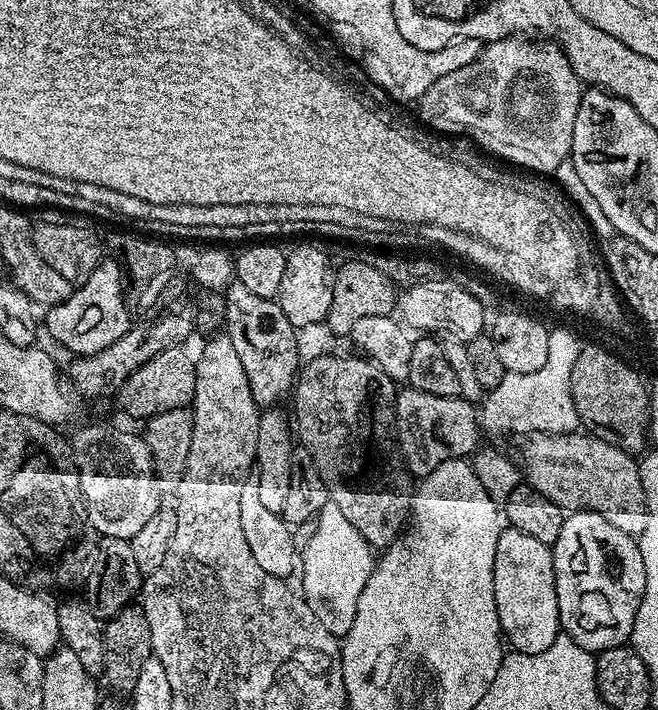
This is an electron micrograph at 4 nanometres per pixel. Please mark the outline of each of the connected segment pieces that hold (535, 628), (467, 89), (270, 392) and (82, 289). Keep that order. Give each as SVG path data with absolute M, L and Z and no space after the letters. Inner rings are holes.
M511 526L505 527L498 538L498 554L494 556L494 606L498 606L498 622L500 631L511 651L521 652L522 654L542 654L554 642L554 638L561 635L560 615L558 614L558 594L556 593L556 575L554 574L554 562L552 561L552 549L547 544L538 542L538 538L530 538L530 534L522 534L522 530Z
M507 36L505 40L485 43L476 60L462 66L462 70L454 70L438 78L438 82L434 82L434 86L430 86L418 101L419 119L437 133L467 137L485 153L501 156L509 165L529 168L532 174L554 174L558 166L571 157L574 118L578 118L581 95L582 82L569 66L559 44Z
M233 282L223 295L226 306L223 323L228 326L226 335L234 342L234 350L238 350L238 358L246 370L257 408L267 410L279 405L279 400L287 392L289 395L293 391L302 367L300 348L296 345L298 329L292 325L290 318L286 318L286 314L282 314L279 302L262 298L259 294L246 290L246 286Z
M101 259L90 278L86 278L84 284L73 287L70 298L66 298L60 304L51 305L47 309L48 317L42 320L43 327L48 327L49 334L66 351L72 352L73 357L98 354L114 342L118 342L118 338L122 338L122 334L128 332L130 308L127 303L124 305L126 284L123 279L120 281L122 264L119 259L116 260Z

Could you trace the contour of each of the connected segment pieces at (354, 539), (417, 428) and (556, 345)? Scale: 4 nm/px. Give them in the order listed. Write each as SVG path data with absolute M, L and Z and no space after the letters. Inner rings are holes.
M329 503L316 517L316 521L318 530L314 530L314 539L310 546L302 549L303 591L313 601L321 600L328 607L328 612L332 615L332 631L343 634L350 630L354 622L354 612L358 610L358 596L362 594L372 573L374 549L368 545L366 538L362 538L362 534L358 534L358 530L354 530L354 526L342 514L342 510L338 510L338 506Z
M404 386L397 391L396 407L394 409L394 440L400 447L399 459L408 469L413 478L429 476L442 462L447 460L462 460L471 457L481 447L480 432L482 424L478 419L478 412L474 409L473 401L457 398L455 396L439 396L430 394L426 390L418 390L411 386Z
M568 328L549 331L550 354L546 363L534 374L505 372L498 386L487 389L482 401L482 424L492 432L524 432L523 434L559 434L575 432L581 427L578 410L574 410L574 398L570 394L570 370L578 362L582 347L579 340Z

